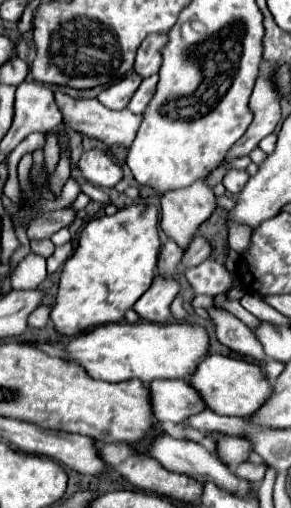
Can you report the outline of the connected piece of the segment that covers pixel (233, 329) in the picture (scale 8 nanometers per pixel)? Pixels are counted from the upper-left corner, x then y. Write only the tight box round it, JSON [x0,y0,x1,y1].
[206,307,266,361]

